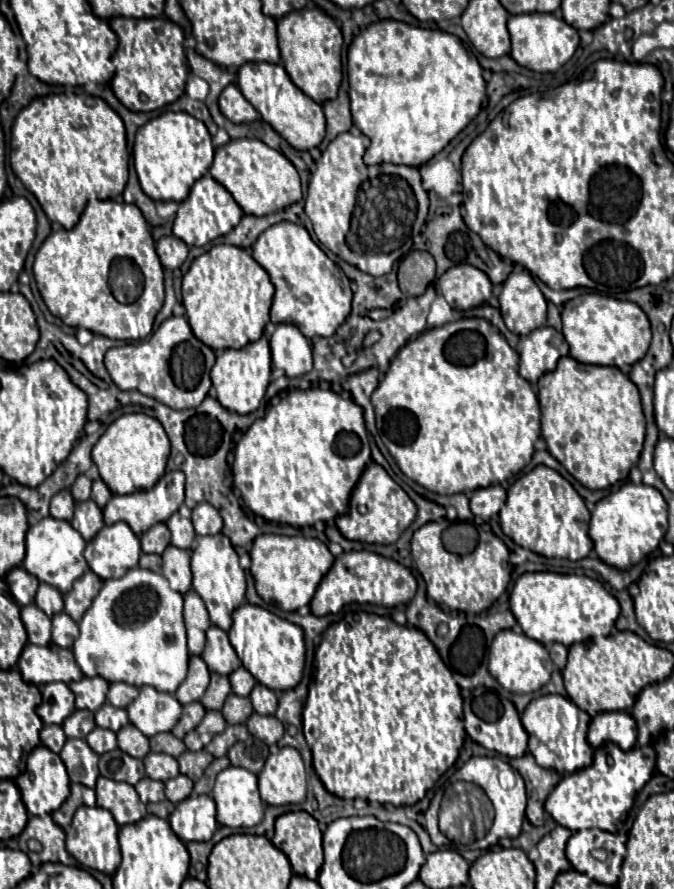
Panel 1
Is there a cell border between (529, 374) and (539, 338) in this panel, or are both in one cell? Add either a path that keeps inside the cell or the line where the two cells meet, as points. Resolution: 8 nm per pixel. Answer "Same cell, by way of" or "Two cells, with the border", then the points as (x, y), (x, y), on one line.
Same cell, by way of (529, 359), (538, 355)

